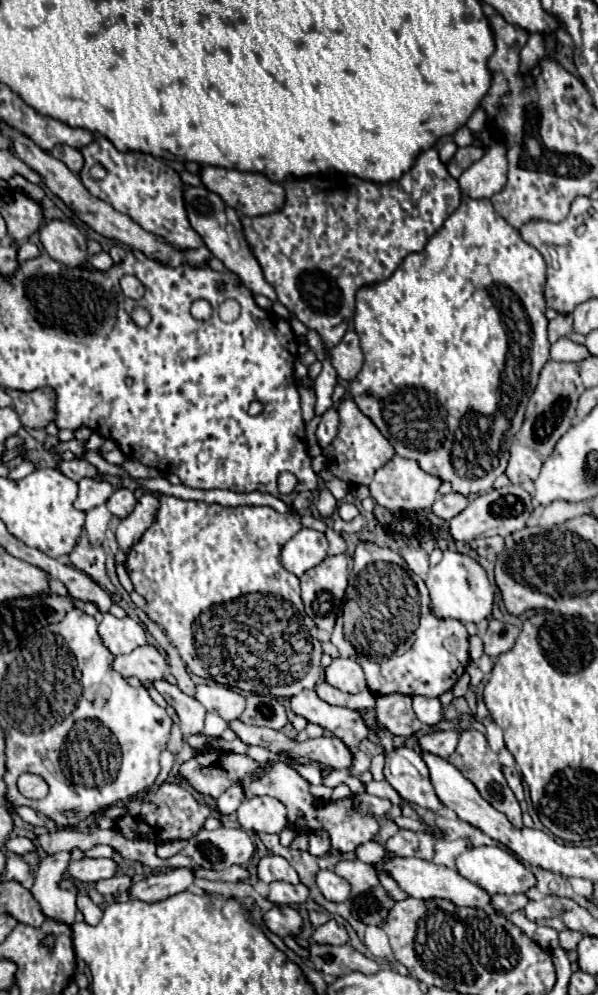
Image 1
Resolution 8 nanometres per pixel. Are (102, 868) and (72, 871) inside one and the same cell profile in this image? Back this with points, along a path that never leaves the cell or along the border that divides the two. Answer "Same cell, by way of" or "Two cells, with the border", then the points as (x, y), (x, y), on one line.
Same cell, by way of (88, 870)

